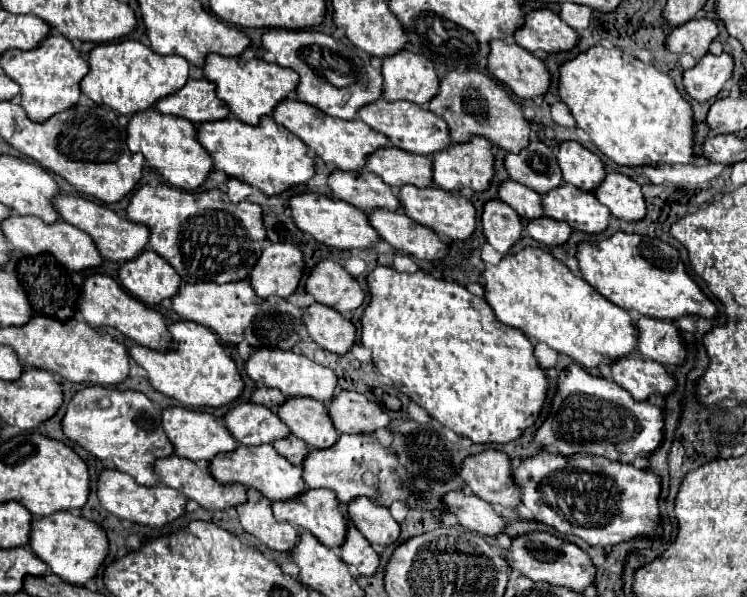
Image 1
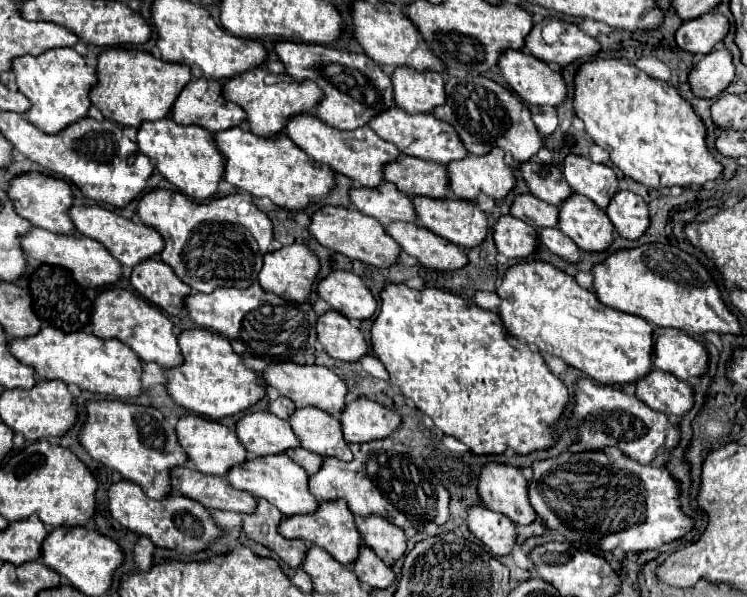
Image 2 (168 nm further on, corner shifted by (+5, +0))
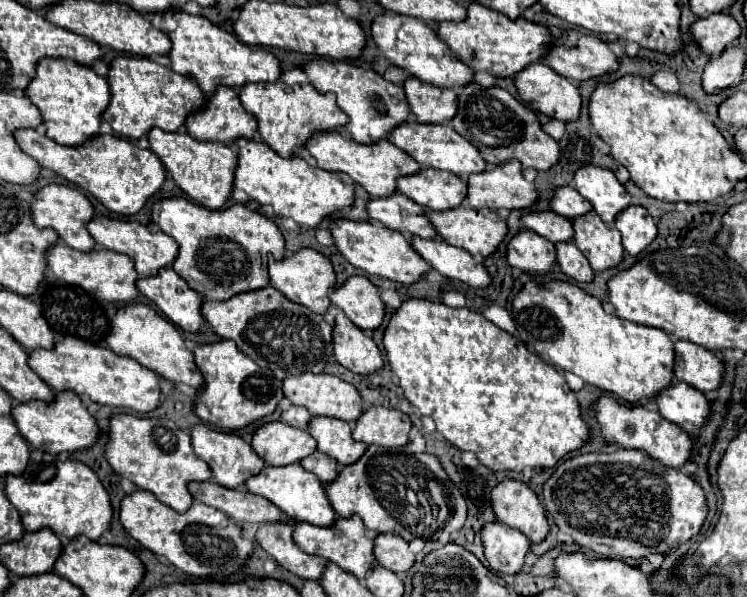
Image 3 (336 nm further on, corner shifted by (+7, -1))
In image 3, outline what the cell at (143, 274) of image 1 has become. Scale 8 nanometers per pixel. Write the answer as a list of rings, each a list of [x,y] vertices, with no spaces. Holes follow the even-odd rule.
[[[163,267],[155,277],[139,279],[137,287],[177,327],[189,333],[201,331],[205,323],[201,315],[203,299],[171,267]]]

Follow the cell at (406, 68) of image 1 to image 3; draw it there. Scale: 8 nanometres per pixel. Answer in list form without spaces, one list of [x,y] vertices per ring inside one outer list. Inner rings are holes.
[[[415,77],[405,81],[411,113],[419,123],[445,123],[457,115],[457,93],[423,83]]]

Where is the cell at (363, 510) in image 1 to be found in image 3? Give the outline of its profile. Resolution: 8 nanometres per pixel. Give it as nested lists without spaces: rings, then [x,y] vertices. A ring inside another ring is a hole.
[[[379,535],[375,539],[375,557],[381,567],[393,573],[407,573],[415,563],[407,541],[397,535]]]

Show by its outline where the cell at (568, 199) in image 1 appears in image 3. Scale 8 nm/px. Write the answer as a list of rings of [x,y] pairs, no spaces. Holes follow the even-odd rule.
[[[587,213],[573,221],[575,237],[573,243],[591,263],[593,271],[607,271],[623,261],[625,249],[621,245],[621,233],[615,225],[609,225],[597,217],[597,213]]]

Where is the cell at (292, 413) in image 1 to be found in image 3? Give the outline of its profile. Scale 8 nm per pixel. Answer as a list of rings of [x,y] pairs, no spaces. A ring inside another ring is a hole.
[[[313,417],[309,425],[309,435],[317,441],[317,449],[341,465],[353,465],[353,461],[361,459],[367,445],[353,441],[351,425],[341,419],[329,417]]]

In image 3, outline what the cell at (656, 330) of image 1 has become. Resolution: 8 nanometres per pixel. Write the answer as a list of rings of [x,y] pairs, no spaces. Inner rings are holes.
[[[679,341],[675,347],[675,379],[707,393],[719,389],[725,373],[725,363],[717,353],[709,353],[689,341]]]

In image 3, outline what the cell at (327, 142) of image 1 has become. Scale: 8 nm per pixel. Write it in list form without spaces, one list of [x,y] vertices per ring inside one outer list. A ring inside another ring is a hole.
[[[331,131],[331,133],[317,133],[309,141],[307,149],[317,159],[317,165],[321,169],[347,173],[353,179],[353,183],[361,185],[371,197],[391,197],[393,193],[397,193],[397,177],[415,175],[421,171],[421,165],[413,157],[409,157],[405,151],[395,147],[391,141],[361,145],[339,131]]]

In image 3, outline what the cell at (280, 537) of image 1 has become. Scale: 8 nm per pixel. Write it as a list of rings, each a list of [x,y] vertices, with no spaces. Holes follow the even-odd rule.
[[[263,523],[255,535],[257,543],[287,571],[301,575],[301,579],[319,581],[327,561],[323,557],[307,555],[293,545],[293,527],[283,523]]]

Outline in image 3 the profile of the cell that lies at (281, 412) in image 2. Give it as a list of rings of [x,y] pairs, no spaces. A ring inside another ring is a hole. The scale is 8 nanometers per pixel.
[[[293,405],[289,411],[283,411],[281,421],[287,423],[287,425],[293,425],[293,427],[297,427],[297,429],[307,431],[309,421],[311,421],[311,415],[309,415],[309,411],[307,411],[305,407],[295,407],[295,405]]]

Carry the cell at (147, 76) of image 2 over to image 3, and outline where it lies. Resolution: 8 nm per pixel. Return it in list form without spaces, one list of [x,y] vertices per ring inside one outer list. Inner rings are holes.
[[[117,57],[111,63],[107,81],[111,87],[111,103],[103,119],[125,139],[139,139],[153,127],[177,131],[185,125],[189,115],[197,113],[207,103],[207,97],[191,77],[177,75],[173,69],[161,67],[145,57]]]

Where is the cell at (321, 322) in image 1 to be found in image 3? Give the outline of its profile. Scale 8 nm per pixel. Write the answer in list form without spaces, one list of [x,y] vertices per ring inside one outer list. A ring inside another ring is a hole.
[[[343,313],[335,317],[333,327],[335,359],[353,373],[371,375],[383,369],[383,355],[369,333],[363,333]]]

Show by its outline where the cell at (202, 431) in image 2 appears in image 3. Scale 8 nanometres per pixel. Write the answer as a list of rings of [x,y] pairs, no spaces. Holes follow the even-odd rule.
[[[195,425],[191,429],[191,443],[195,449],[195,455],[199,459],[203,459],[211,471],[213,471],[213,481],[227,487],[227,489],[241,489],[245,487],[245,481],[253,475],[257,475],[263,467],[265,461],[253,451],[253,447],[249,443],[245,443],[239,435],[235,433],[223,433],[223,431],[215,431],[207,425]]]

